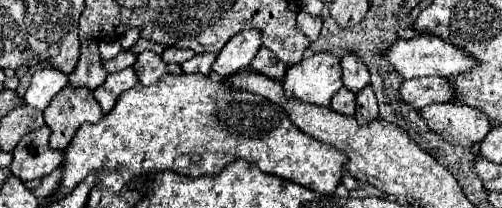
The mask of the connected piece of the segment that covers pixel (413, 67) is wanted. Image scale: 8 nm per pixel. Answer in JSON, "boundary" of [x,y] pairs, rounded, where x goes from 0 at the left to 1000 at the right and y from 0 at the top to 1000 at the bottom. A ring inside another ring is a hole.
{"boundary":[[[829,173],[821,192],[793,192],[781,212],[781,231],[769,250],[769,279],[789,327],[789,346],[805,375],[833,375],[833,365],[900,365],[900,356],[928,356],[928,337],[944,337],[952,298],[936,279],[920,231],[896,221],[896,202],[884,202],[873,173]]]}

